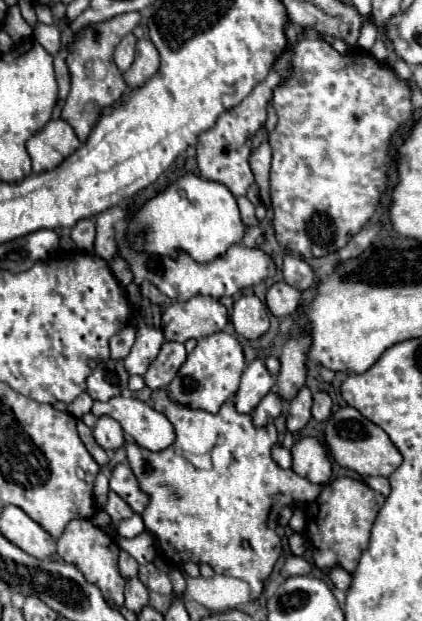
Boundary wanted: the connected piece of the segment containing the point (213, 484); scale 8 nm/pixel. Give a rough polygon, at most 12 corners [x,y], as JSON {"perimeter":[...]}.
{"perimeter":[[231,399],[169,403],[175,443],[127,445],[141,519],[171,567],[261,595],[281,509],[321,485],[271,459]]}

